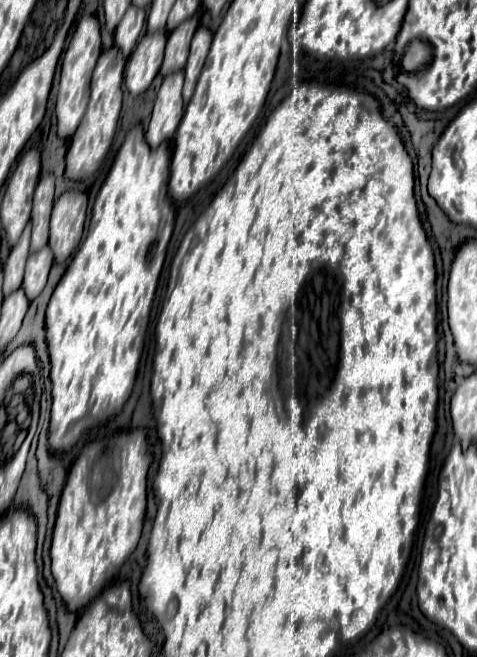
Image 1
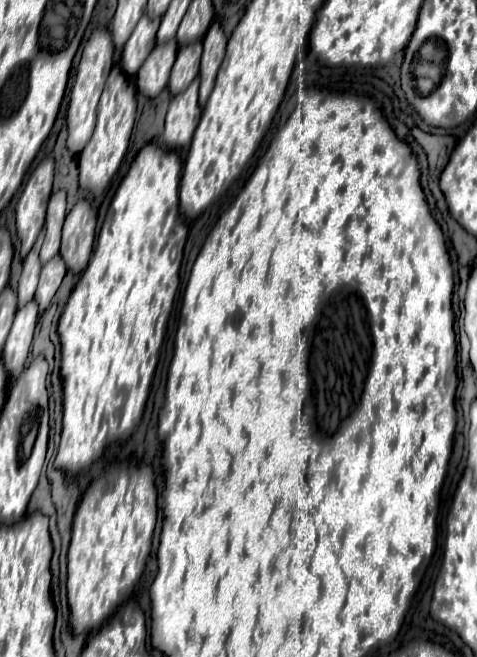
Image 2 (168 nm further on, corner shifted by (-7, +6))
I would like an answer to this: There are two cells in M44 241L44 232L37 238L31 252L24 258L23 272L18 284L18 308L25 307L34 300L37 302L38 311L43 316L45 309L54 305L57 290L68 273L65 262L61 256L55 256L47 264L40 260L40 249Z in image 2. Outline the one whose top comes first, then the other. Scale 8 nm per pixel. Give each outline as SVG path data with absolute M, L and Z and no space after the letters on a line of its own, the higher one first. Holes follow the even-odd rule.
M44 232L37 238L37 242L34 243L31 252L24 258L23 272L19 279L18 284L18 308L25 307L27 303L31 302L35 298L37 291L40 274L42 271L42 263L40 260L40 249L44 241Z
M55 256L47 264L42 264L42 271L34 298L38 305L38 311L42 316L45 315L45 309L49 305L53 307L55 293L62 285L66 273L68 273L68 270L61 256Z

